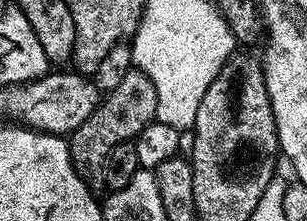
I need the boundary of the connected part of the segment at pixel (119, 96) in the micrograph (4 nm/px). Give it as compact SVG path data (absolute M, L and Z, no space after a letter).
M132 68L95 106L92 116L80 124L73 134L69 135L70 155L72 164L78 175L83 178L87 186L98 188L103 185L102 169L104 160L108 160L108 152L116 148L116 144L138 137L138 133L149 122L156 119L157 96L155 85L144 72Z

